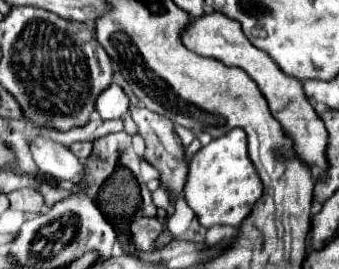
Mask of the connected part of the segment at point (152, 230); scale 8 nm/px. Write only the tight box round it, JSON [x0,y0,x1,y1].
[130,216,162,252]

